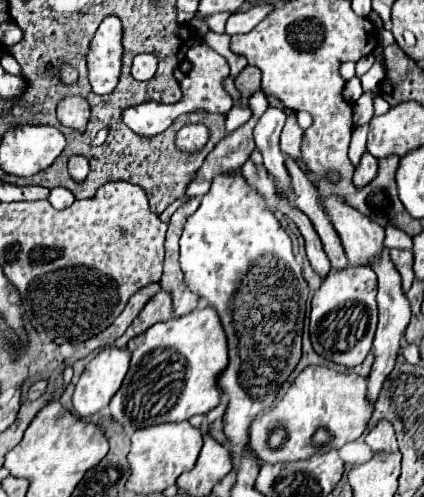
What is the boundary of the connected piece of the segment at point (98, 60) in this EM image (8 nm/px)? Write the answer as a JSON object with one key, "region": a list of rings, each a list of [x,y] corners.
{"region":[[[106,16],[96,30],[88,52],[88,78],[96,94],[110,94],[116,88],[122,54],[122,22],[116,16]]]}

